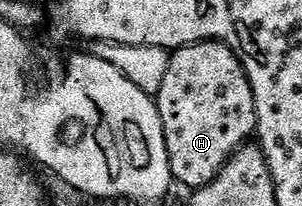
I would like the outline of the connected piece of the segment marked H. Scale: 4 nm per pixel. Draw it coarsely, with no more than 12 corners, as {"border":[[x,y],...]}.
{"border":[[222,41],[177,47],[155,95],[172,178],[216,179],[256,130]]}

